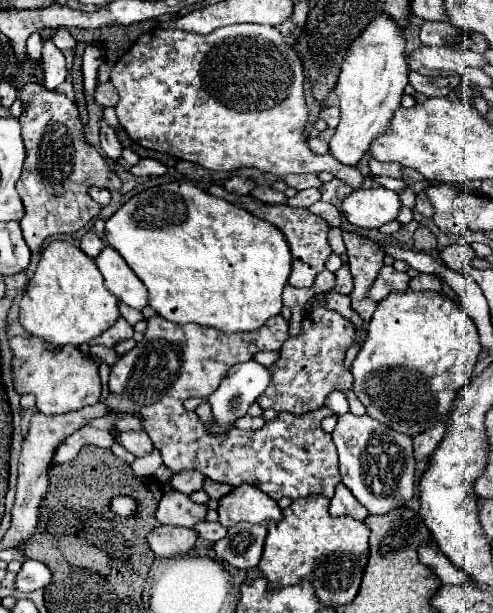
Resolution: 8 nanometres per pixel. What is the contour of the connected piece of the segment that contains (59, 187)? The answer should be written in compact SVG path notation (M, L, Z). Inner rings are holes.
M26 83L18 97L28 109L20 115L26 159L16 191L24 203L26 215L20 221L24 239L34 255L40 255L50 235L71 234L86 227L100 213L100 205L88 195L92 185L108 191L120 191L122 181L110 163L84 141L82 123L76 105L60 91L44 91L40 83Z

